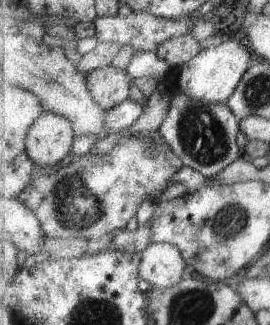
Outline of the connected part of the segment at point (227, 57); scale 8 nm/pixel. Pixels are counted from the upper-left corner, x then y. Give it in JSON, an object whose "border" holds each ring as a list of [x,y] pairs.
{"border":[[[223,37],[222,43],[216,43],[203,49],[195,58],[178,67],[177,87],[181,93],[189,98],[211,104],[226,103],[240,85],[245,72],[249,70],[251,54],[239,41],[230,37]]]}

